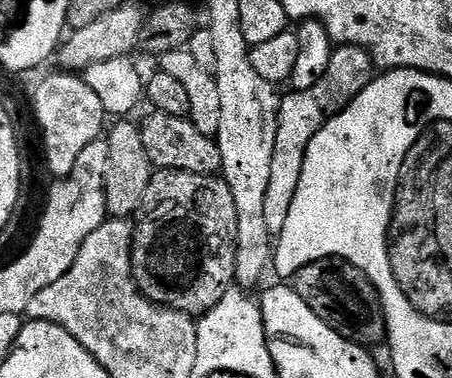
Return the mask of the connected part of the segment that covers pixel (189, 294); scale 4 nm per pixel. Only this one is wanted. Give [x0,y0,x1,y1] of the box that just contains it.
[131,170,237,317]

